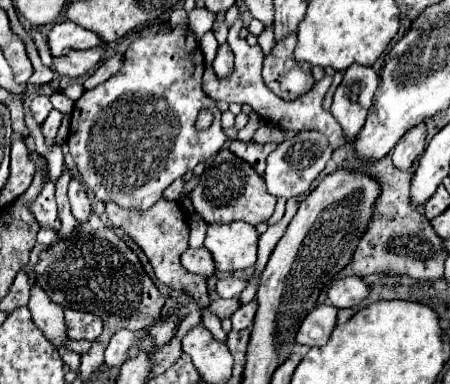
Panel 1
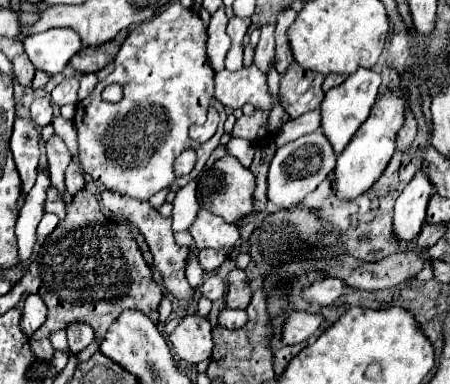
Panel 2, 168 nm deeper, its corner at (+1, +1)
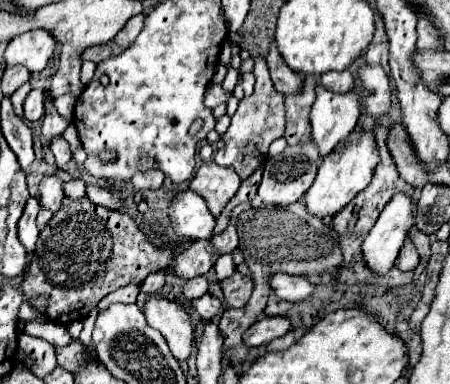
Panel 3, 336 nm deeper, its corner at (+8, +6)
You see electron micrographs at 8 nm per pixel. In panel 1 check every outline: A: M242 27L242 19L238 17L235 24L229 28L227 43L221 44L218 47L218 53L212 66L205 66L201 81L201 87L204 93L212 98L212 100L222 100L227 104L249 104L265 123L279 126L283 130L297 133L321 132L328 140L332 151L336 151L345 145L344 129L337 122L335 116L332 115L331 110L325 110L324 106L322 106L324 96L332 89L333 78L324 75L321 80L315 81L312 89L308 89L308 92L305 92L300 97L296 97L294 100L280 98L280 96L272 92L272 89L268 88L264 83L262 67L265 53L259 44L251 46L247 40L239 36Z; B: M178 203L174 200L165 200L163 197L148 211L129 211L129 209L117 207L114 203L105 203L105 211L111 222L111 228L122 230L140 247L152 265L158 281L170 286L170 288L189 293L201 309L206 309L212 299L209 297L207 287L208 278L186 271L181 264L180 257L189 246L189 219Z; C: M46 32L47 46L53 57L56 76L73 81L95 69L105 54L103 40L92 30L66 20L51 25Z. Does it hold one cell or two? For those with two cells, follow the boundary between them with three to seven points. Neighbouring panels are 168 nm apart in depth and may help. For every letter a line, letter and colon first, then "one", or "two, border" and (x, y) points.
A: two, border (227, 42), (233, 60), (231, 74), (226, 78), (218, 78), (214, 74), (212, 66)
B: one
C: two, border (103, 45), (100, 44), (87, 49), (70, 49), (61, 55), (52, 56)

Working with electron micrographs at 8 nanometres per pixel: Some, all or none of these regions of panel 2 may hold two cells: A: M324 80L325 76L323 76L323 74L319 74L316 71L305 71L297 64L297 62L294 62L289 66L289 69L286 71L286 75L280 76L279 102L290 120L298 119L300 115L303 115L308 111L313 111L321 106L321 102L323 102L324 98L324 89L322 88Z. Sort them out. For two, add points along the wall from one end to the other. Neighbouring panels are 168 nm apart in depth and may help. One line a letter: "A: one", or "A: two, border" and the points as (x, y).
A: one

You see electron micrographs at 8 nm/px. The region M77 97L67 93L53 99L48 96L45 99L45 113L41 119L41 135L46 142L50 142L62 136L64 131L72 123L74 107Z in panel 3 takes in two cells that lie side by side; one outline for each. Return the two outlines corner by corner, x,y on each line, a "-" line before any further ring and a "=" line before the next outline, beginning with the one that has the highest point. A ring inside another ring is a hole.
67,93
59,96
59,98
53,99
54,106
58,113
64,118
73,118
74,107
77,101
77,97
74,94
=
48,96
45,99
45,113
41,123
41,135
44,136
46,142
50,142
62,136
72,120
61,116
54,106
53,97

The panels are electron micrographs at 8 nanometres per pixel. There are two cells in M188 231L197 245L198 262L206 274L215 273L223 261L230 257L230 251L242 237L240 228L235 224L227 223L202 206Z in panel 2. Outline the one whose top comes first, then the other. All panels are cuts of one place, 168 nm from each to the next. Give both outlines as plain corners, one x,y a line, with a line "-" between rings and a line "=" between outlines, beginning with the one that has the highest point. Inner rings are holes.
200,206
193,224
188,229
197,245
197,249
232,250
241,236
240,228
233,223
227,223
210,211
=
202,249
198,254
198,262
206,274
215,273
217,268
223,264
223,261
225,261
227,257
230,257
229,255
230,250

